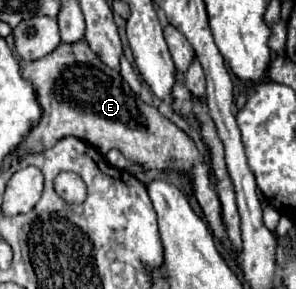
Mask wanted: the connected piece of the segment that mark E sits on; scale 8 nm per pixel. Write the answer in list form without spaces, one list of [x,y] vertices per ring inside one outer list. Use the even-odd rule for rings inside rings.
[[[86,40],[74,44],[62,42],[48,56],[26,64],[22,68],[22,74],[24,78],[32,80],[44,114],[40,122],[32,128],[32,132],[26,136],[22,146],[18,148],[18,154],[42,152],[54,146],[54,142],[58,142],[60,138],[76,136],[78,140],[94,146],[100,154],[106,154],[108,150],[116,148],[130,162],[142,164],[144,166],[142,180],[146,182],[172,166],[190,170],[190,174],[194,176],[196,198],[206,214],[212,232],[222,240],[222,244],[228,250],[232,250],[222,224],[220,202],[212,188],[210,166],[202,160],[192,138],[176,124],[172,124],[168,118],[164,118],[154,106],[144,104],[142,98],[136,96],[128,86],[124,90],[122,76],[116,70],[108,68],[98,58],[98,54],[90,50]]]

